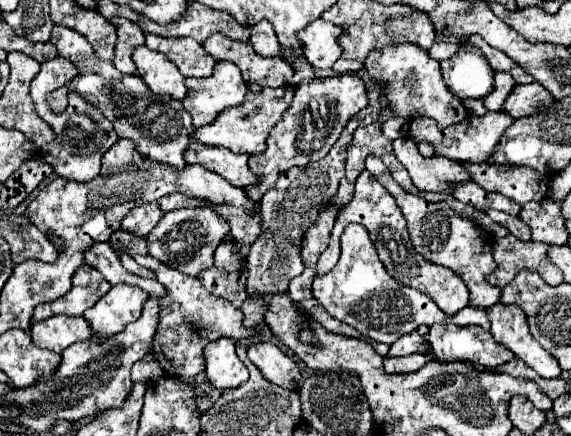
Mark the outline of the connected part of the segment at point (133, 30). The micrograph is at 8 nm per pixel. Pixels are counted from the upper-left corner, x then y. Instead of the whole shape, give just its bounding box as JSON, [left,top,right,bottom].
[111,18,145,74]

